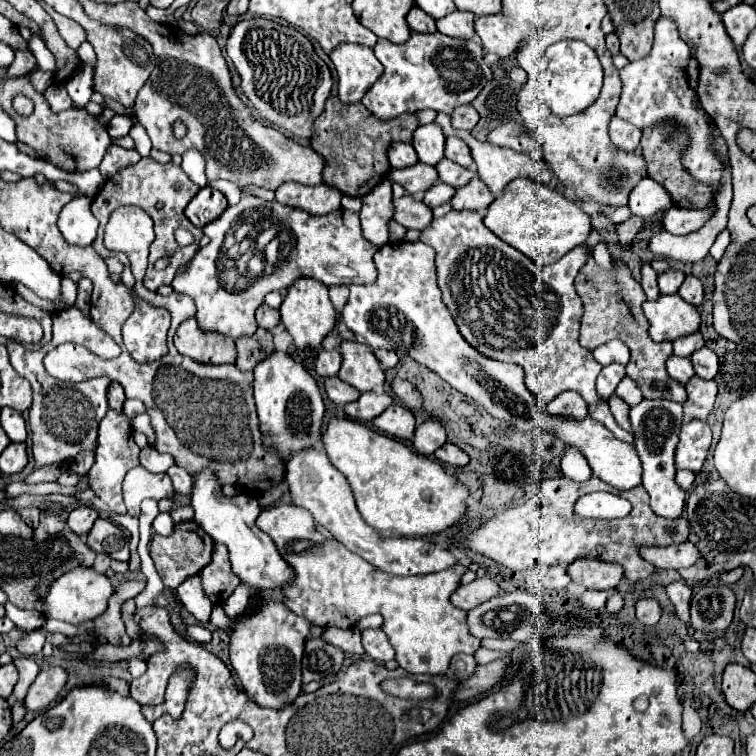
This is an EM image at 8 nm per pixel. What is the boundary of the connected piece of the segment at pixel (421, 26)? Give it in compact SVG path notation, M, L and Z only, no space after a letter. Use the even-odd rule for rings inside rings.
M412 8L406 16L406 22L408 26L414 30L414 32L422 32L422 34L434 34L436 32L436 22L426 14L422 12L420 8Z

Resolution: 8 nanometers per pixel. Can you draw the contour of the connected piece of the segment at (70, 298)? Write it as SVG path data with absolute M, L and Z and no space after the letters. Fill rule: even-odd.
M62 276L62 294L64 294L64 302L68 302L68 304L76 302L78 284L74 280L70 280L68 276Z

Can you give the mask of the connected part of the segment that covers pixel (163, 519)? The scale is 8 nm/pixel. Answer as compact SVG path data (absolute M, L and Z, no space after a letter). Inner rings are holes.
M160 512L156 516L156 520L152 522L152 528L156 534L162 534L162 536L169 536L174 530L174 522L172 522L172 516L168 512Z

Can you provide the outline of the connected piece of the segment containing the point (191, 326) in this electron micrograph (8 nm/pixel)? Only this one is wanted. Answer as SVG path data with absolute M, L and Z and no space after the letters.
M196 318L182 322L174 334L174 346L180 354L202 364L234 364L236 346L218 334L200 334Z

